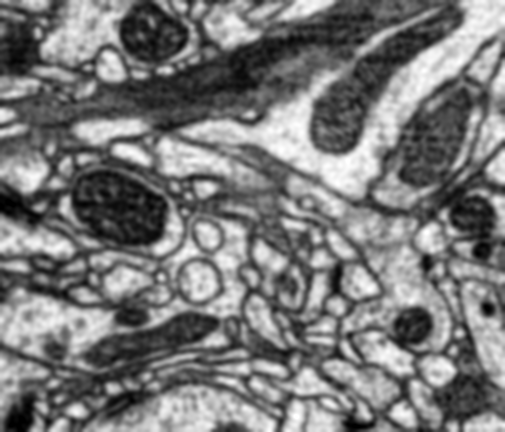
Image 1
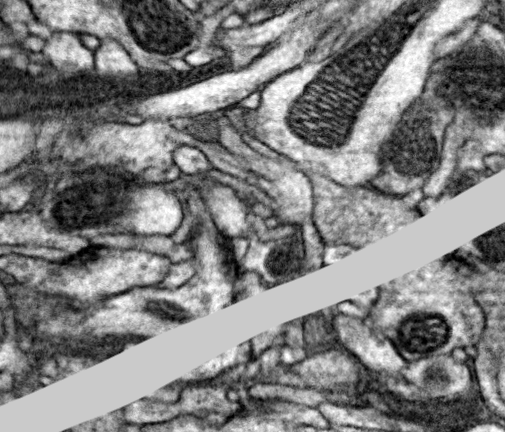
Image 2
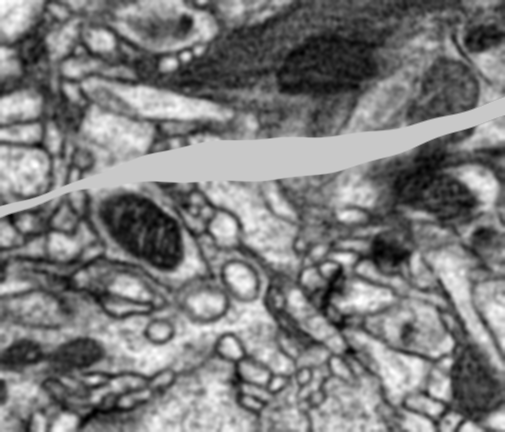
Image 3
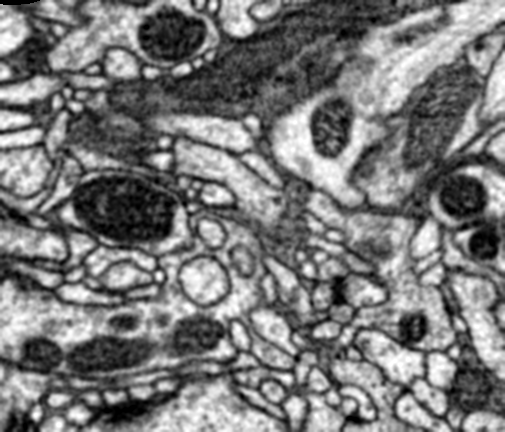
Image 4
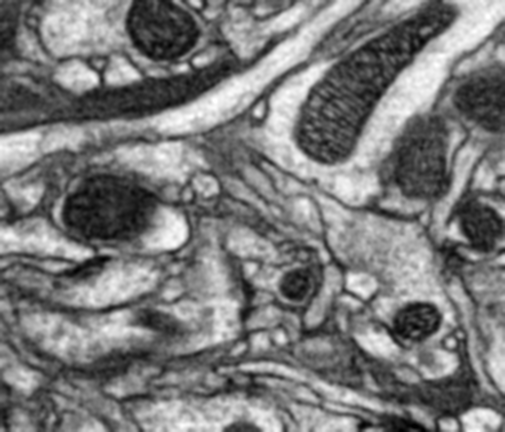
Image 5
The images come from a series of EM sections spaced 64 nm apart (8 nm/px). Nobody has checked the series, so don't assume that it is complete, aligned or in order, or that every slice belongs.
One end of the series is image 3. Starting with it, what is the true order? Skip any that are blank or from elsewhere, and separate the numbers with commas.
3, 4, 1, 5, 2

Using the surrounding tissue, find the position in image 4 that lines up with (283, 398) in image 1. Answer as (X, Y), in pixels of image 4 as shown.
(293, 403)

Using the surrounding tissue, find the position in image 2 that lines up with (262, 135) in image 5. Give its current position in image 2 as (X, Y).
(254, 121)

